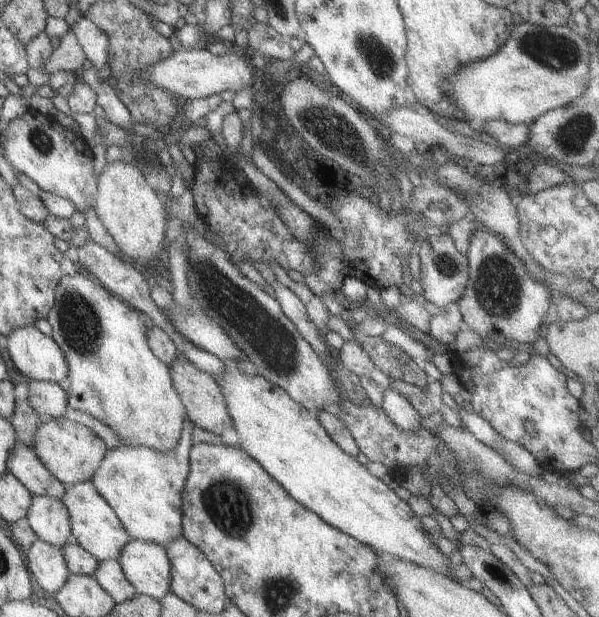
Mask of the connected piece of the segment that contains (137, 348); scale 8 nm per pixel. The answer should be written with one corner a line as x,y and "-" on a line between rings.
79,269
74,276
64,274
60,278
47,320
52,327
52,339
64,352
69,367
68,378
72,384
67,392
66,412
80,410
96,416
120,436
122,445
160,451
176,448
186,420
186,410
172,385
169,366
160,361
148,346
146,332
149,324
138,310
131,308
102,284
86,278

